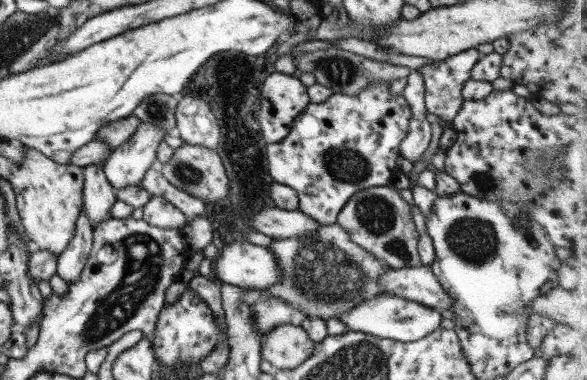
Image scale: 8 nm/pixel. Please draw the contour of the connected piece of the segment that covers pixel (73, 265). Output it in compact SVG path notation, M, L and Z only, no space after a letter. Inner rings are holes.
M84 206L76 226L75 237L71 238L67 248L57 256L56 260L56 274L67 284L79 281L92 249L94 226L86 216Z

